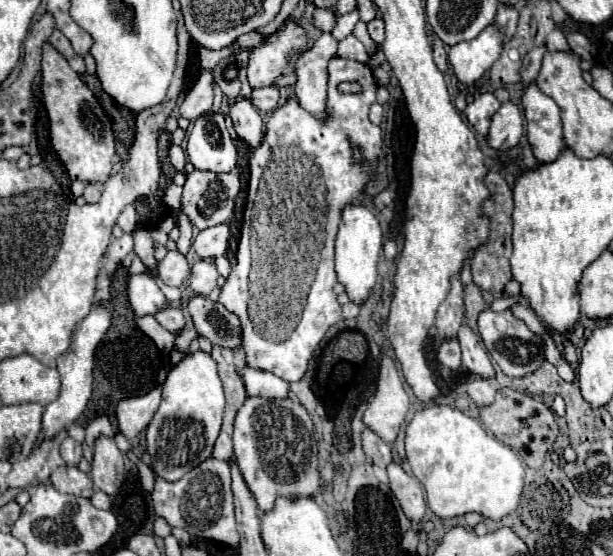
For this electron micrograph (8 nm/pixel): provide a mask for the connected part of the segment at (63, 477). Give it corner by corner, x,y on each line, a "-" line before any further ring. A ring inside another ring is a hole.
61,466
51,474
51,484
65,494
73,494
73,496
83,496
83,498
91,498
93,496
93,482
91,478
81,472
79,468
69,468
69,466

